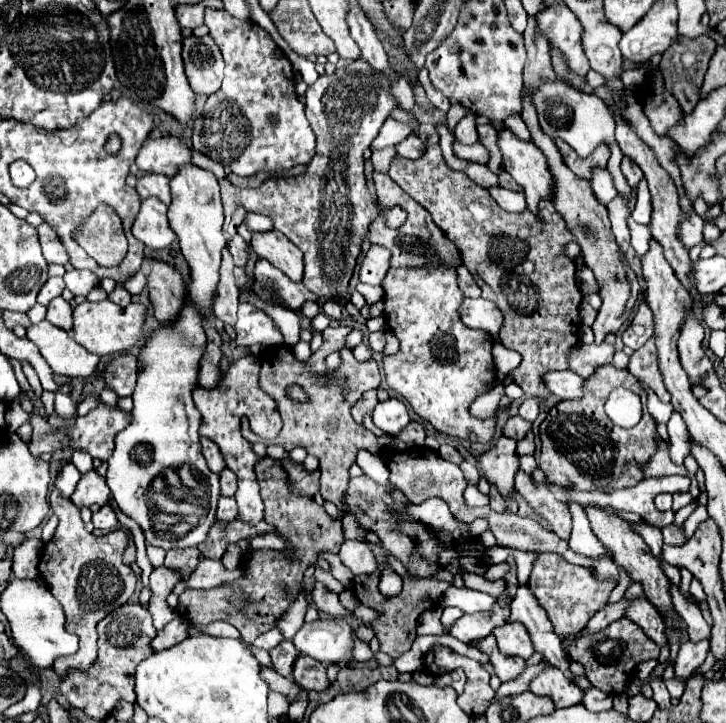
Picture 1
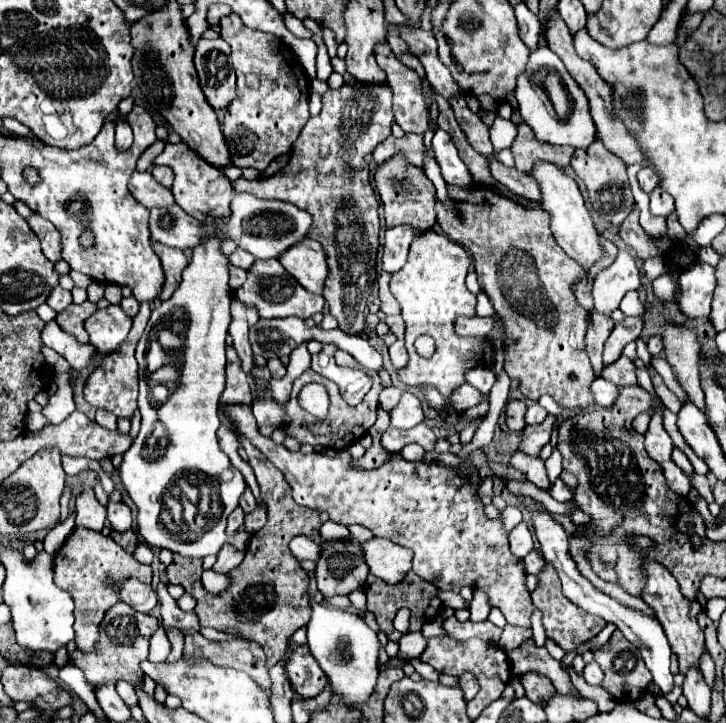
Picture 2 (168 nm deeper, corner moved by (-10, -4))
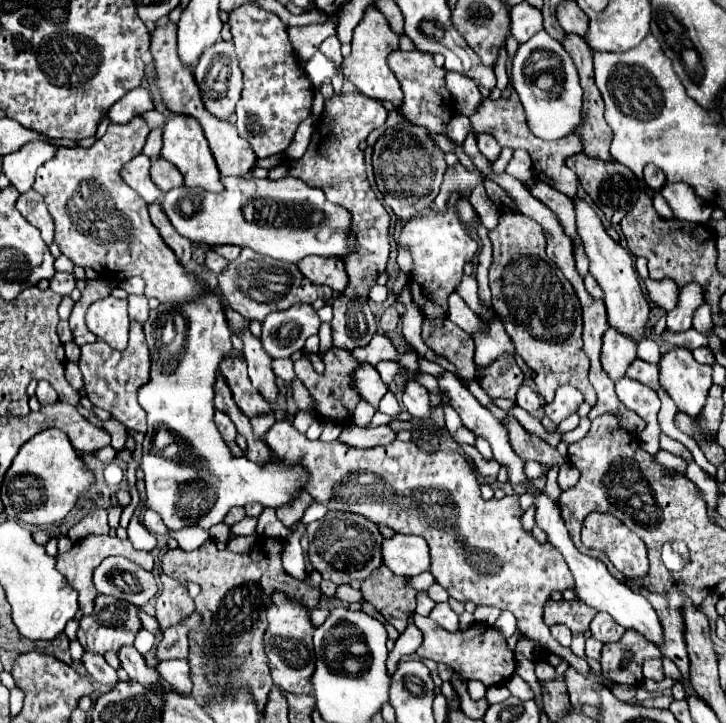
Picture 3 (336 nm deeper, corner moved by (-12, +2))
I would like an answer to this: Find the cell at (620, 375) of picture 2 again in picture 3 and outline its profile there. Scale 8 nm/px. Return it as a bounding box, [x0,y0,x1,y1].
[626,358,660,390]

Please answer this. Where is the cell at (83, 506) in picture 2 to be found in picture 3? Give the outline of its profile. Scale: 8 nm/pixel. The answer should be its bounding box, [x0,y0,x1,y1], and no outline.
[68,508,110,542]

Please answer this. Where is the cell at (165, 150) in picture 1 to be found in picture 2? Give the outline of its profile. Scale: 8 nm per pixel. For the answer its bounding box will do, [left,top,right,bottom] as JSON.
[152,166,174,188]

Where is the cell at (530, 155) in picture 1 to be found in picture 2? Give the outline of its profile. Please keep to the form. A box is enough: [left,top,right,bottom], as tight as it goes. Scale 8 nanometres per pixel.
[532,162,604,270]

